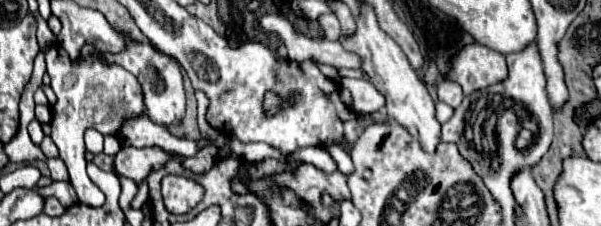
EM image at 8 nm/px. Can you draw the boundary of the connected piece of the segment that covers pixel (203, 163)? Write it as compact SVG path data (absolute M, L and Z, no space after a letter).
M206 146L206 148L202 148L196 156L184 158L184 168L190 170L190 172L194 172L194 174L204 174L204 172L208 172L208 168L212 168L212 164L216 162L216 154L218 154L218 148Z

